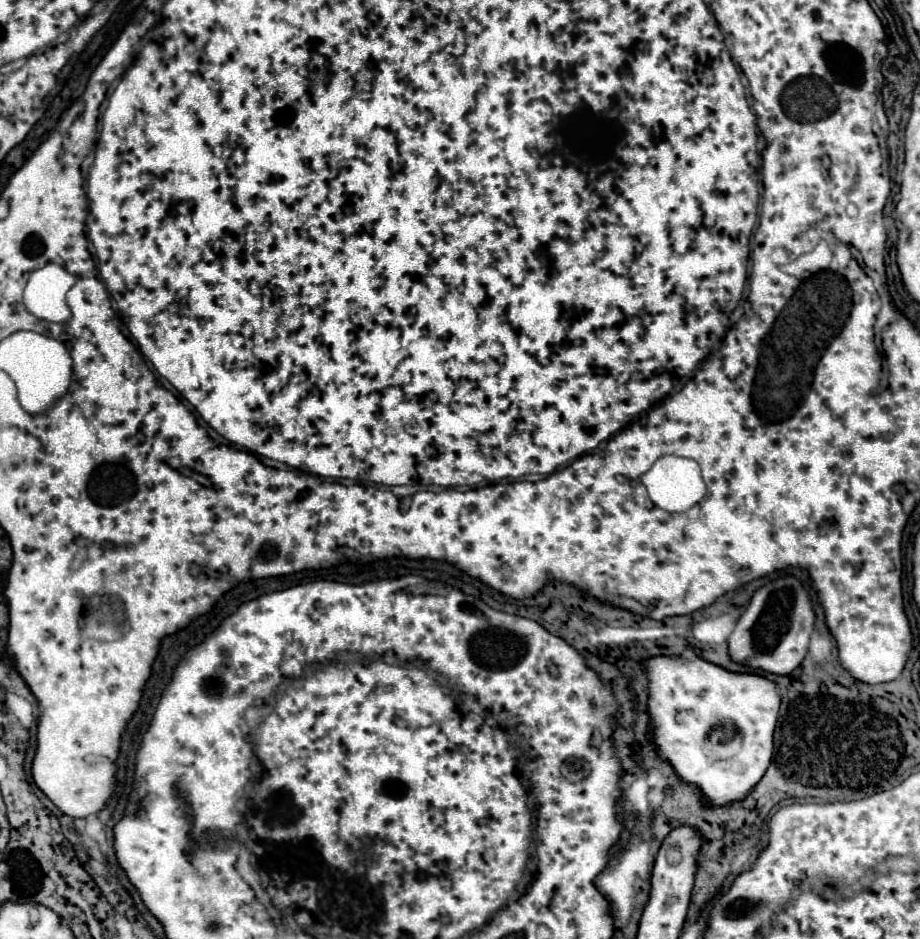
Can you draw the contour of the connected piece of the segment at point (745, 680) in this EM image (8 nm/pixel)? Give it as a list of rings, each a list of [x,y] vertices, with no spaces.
[[[652,656],[642,664],[648,678],[646,706],[650,718],[650,742],[656,750],[656,756],[674,768],[674,774],[680,778],[680,782],[696,786],[700,794],[708,798],[710,806],[724,808],[732,806],[732,802],[742,802],[752,792],[752,786],[760,782],[764,770],[768,770],[768,762],[772,762],[772,738],[744,738],[744,734],[748,734],[748,730],[756,730],[756,734],[774,734],[782,704],[780,694],[776,694],[776,684],[760,674],[734,674],[720,664],[702,658],[684,660],[680,656]]]

